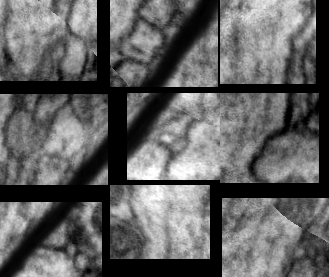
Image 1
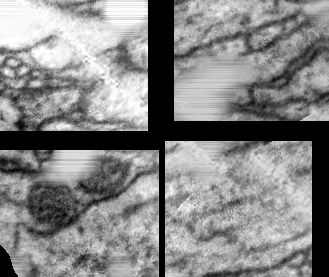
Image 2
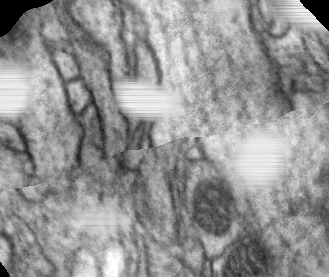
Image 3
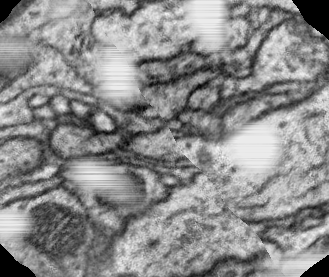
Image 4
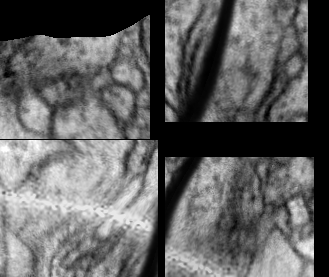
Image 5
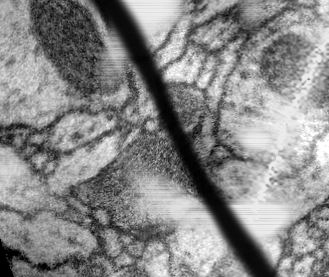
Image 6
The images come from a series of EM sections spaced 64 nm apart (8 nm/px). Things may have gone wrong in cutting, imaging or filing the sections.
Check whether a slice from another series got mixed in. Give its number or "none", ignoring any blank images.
6

